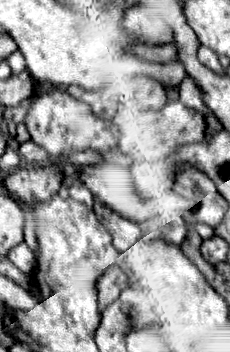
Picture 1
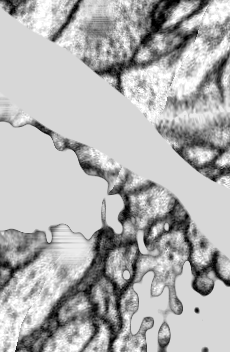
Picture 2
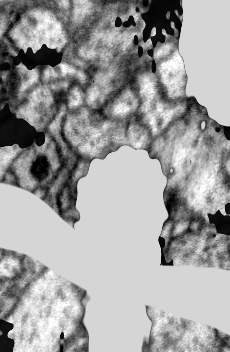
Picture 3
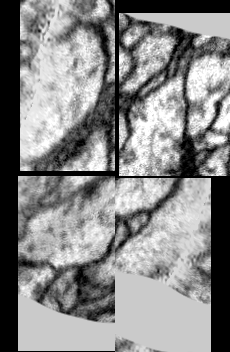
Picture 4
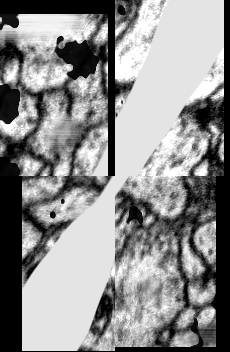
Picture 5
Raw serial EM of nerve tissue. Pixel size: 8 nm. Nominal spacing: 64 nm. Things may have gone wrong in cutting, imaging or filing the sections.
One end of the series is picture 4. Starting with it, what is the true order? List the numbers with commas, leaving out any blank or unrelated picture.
4, 2, 1, 3, 5

